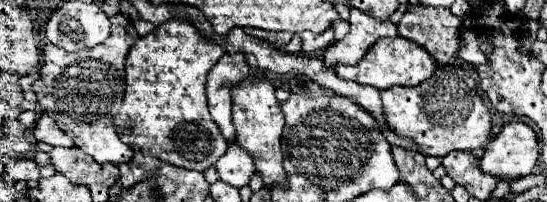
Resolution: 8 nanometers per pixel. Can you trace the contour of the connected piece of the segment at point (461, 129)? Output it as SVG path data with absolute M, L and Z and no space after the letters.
M443 65L417 87L389 87L381 91L381 101L389 129L413 139L423 155L445 157L451 151L475 151L489 141L491 113L479 95L477 77L461 67Z

